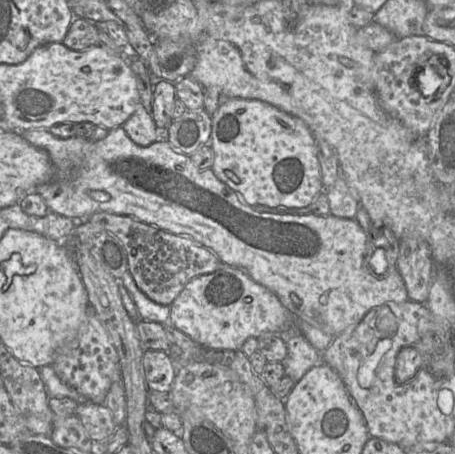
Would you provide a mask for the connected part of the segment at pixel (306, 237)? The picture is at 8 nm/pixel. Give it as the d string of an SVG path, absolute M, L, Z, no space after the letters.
M122 126L109 130L106 137L99 141L91 141L78 136L62 139L54 136L50 131L45 129L18 132L20 132L23 138L31 145L45 150L50 157L54 170L53 177L50 181L36 187L34 191L41 196L51 212L65 216L72 220L83 220L84 218L88 218L92 214L98 212L113 213L129 216L133 219L153 225L175 235L189 237L196 243L209 249L223 264L243 271L252 280L273 292L278 297L282 305L286 307L294 317L303 320L328 334L336 336L342 333L348 327L357 325L368 313L368 311L374 307L383 305L390 301L402 303L409 300L405 283L397 268L392 271L388 271L387 274L381 274L380 270L385 270L385 272L387 271L387 261L386 266L383 269L379 269L376 268L373 263L375 256L369 260L369 257L376 246L375 241L380 244L383 242L378 241L376 238L374 239L368 235L368 233L358 224L354 218L341 218L332 214L318 216L312 213L294 215L289 213L258 212L251 206L247 205L241 199L238 193L233 191L224 182L219 180L211 168L204 170L198 169L192 162L190 156L176 150L166 139L161 137L152 144L142 147L135 144L129 138Z

